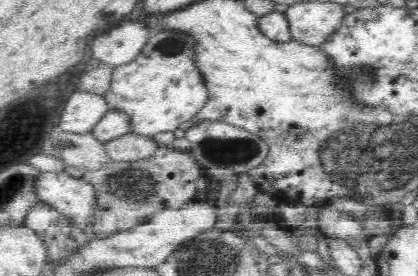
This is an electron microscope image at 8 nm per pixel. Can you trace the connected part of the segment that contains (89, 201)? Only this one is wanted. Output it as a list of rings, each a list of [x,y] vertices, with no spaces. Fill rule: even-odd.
[[[45,167],[44,173],[39,175],[35,181],[36,198],[54,206],[62,215],[71,220],[71,224],[77,229],[86,232],[92,231],[94,221],[94,213],[98,207],[97,189],[84,178],[74,178],[67,175],[66,172],[54,173],[49,167]]]

